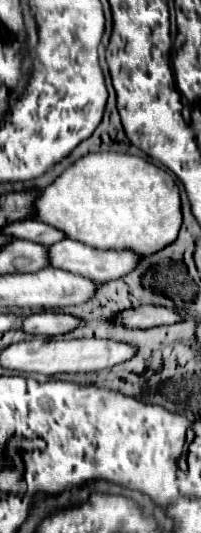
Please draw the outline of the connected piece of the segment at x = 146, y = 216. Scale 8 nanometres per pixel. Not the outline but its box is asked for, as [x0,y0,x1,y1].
[35,153,183,253]

